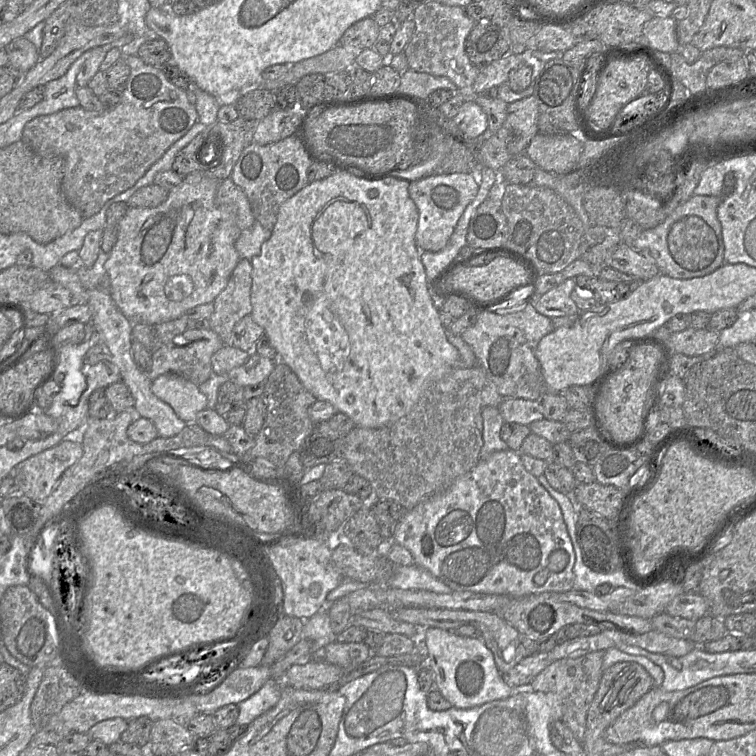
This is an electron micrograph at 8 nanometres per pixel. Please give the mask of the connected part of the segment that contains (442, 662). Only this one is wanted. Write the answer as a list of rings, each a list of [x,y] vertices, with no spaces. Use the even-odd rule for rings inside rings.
[[[436,627],[425,629],[428,665],[434,672],[435,687],[453,707],[466,709],[504,699],[514,693],[499,671],[493,653],[481,638],[460,636],[454,631]]]

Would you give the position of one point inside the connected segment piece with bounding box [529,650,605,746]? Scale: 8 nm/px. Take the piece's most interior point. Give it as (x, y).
(576, 680)

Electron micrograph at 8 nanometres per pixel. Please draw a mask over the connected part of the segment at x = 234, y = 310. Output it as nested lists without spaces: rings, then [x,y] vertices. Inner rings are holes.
[[[240,258],[225,289],[213,301],[214,310],[209,318],[210,329],[229,345],[235,325],[252,313],[252,265]]]

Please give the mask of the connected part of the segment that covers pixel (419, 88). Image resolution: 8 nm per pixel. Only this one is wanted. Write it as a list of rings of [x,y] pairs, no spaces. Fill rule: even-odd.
[[[411,69],[400,74],[400,85],[395,92],[420,101],[425,101],[427,97],[437,89],[447,89],[451,92],[457,92],[458,89],[458,87],[446,77],[416,72]]]

